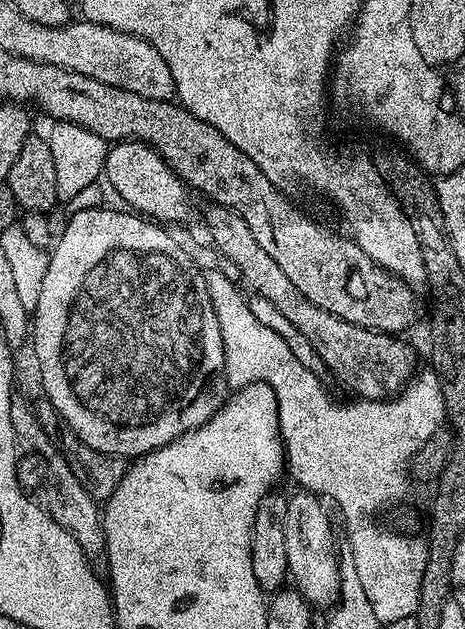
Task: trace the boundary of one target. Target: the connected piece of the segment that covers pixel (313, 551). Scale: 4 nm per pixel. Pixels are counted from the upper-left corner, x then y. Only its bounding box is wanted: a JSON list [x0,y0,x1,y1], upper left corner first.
[284,490,341,608]

